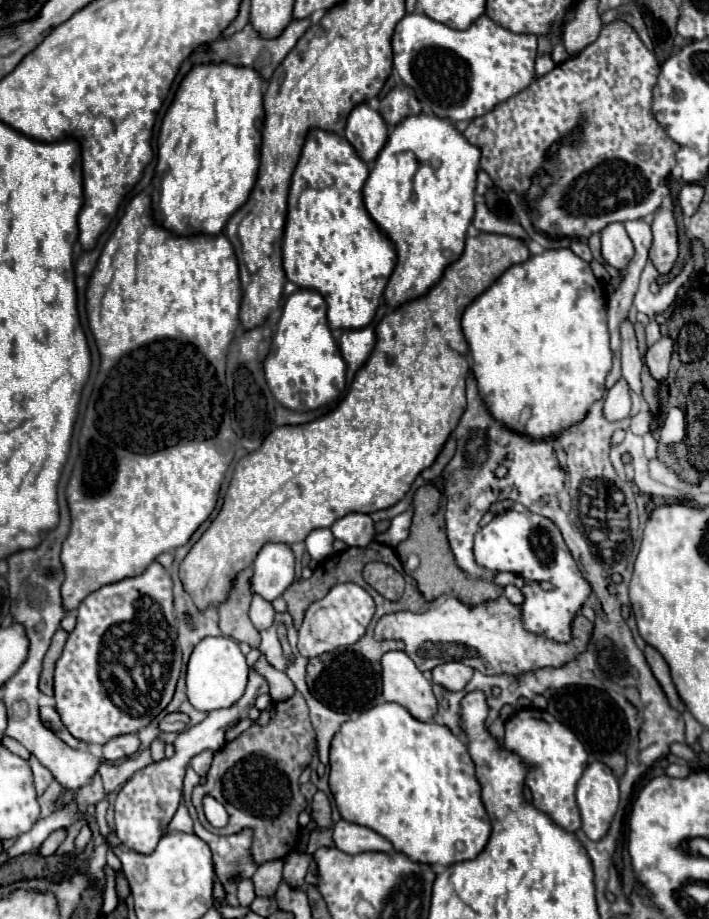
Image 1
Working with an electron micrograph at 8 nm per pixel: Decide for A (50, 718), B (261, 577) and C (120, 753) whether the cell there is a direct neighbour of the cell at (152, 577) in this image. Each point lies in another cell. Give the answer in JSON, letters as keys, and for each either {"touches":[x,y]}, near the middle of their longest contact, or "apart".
{"A":{"touches":[65,725]},"B":"apart","C":{"touches":[119,735]}}

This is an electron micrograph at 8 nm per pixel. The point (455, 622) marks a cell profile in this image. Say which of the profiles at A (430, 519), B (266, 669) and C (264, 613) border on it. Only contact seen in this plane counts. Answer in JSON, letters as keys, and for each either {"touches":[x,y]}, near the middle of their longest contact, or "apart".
{"A":{"touches":[465,603]},"B":"apart","C":"apart"}

